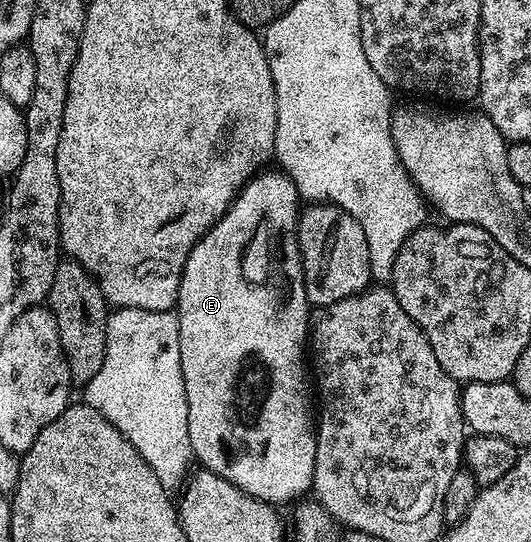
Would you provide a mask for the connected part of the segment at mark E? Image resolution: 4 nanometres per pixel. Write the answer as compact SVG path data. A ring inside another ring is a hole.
M260 171L260 172L257 172L257 173L256 173L256 175L255 175L255 176L254 176L254 177L252 177L252 178L251 178L251 179L249 179L249 180L248 180L248 181L247 181L247 182L246 182L246 183L245 183L245 184L244 184L244 187L243 187L243 189L241 189L241 191L240 191L240 194L238 194L238 195L237 195L237 196L236 196L236 198L235 198L235 199L233 199L233 201L232 201L232 205L231 205L231 206L230 206L230 208L229 208L229 209L228 209L228 210L227 210L227 211L225 211L225 212L224 212L224 214L223 214L223 215L221 215L221 217L220 217L220 220L219 220L219 221L217 221L217 222L216 222L216 224L215 224L215 225L213 225L213 226L212 226L212 230L211 230L211 231L210 231L210 232L208 232L208 233L205 233L205 235L204 235L204 238L202 238L202 239L201 239L201 241L199 241L199 242L198 242L198 244L196 244L196 246L194 246L194 247L193 247L193 249L192 249L192 250L191 250L191 251L190 251L190 255L189 255L189 256L188 256L188 258L187 258L187 259L186 259L186 267L185 267L185 268L184 268L184 274L183 274L183 275L182 275L182 279L181 279L181 280L180 280L180 300L179 300L179 302L178 302L178 316L179 316L179 319L180 319L180 358L181 358L181 359L182 359L182 379L183 379L183 380L184 380L184 386L185 386L185 387L186 387L186 403L187 403L187 404L188 404L188 426L189 426L189 427L190 427L190 447L191 447L191 448L192 448L192 455L193 455L193 458L195 458L195 460L196 460L196 461L197 461L197 462L199 462L199 461L200 461L200 462L199 462L199 464L200 464L200 465L201 465L201 466L203 466L203 468L205 468L205 469L209 469L209 471L211 471L211 472L212 472L212 473L213 473L213 474L214 474L214 475L222 475L222 479L226 479L226 480L227 480L227 481L229 481L229 482L230 482L230 483L234 483L234 487L238 487L238 488L239 488L239 489L241 489L241 490L242 490L242 491L246 491L246 492L247 492L247 493L249 493L249 495L250 495L250 496L251 496L251 497L256 497L256 498L258 498L258 499L259 499L259 501L267 501L267 502L268 502L268 504L269 504L269 505L271 505L271 506L273 506L273 507L280 507L280 504L282 504L282 503L283 503L283 501L292 501L292 500L293 500L293 501L292 501L292 502L295 502L295 501L296 501L296 500L297 500L297 499L300 499L300 498L303 498L303 497L304 497L304 496L305 496L305 494L307 494L307 493L308 493L308 492L309 492L309 490L311 490L311 487L312 487L312 480L313 480L313 479L314 479L314 459L315 459L315 458L316 458L316 426L317 426L317 424L318 424L318 421L317 421L317 418L316 418L316 417L315 417L315 416L314 416L314 397L313 397L313 394L312 394L312 397L311 397L311 395L310 395L310 394L308 394L308 385L309 385L309 389L310 389L310 369L309 369L309 366L308 366L308 369L307 369L307 367L306 367L306 366L304 366L304 353L305 353L305 357L306 357L306 350L307 350L307 349L308 349L308 348L309 348L309 345L310 345L310 316L309 316L309 317L308 317L308 312L310 312L310 306L309 306L309 304L308 304L308 296L307 296L307 295L306 295L306 287L305 287L305 286L304 286L304 268L303 268L303 267L302 267L302 255L301 255L301 254L300 254L300 240L299 240L299 239L298 239L298 235L297 235L297 234L296 234L296 232L297 232L297 231L298 231L298 227L299 227L299 226L300 226L300 214L301 214L301 212L302 212L302 198L301 198L301 195L300 195L300 192L299 192L299 191L298 191L298 190L297 190L297 189L296 189L296 185L295 185L295 184L294 184L294 183L293 183L293 181L291 181L291 179L289 179L289 178L288 178L288 177L287 177L287 175L286 175L286 174L285 174L285 173L283 173L283 172L282 172L282 171L275 171L275 172L276 172L276 173L268 173L268 172L269 172L269 171Z

